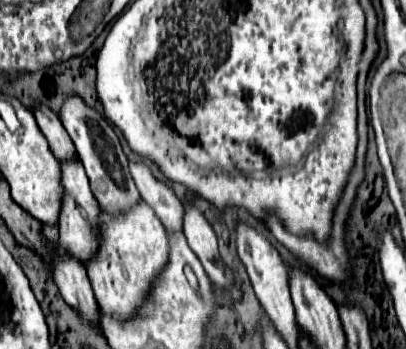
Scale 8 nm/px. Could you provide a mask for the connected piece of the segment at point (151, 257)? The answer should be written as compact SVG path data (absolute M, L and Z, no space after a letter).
M141 198L123 212L111 214L103 206L99 208L97 250L85 262L95 298L103 312L115 318L127 318L147 296L149 284L155 274L165 266L169 254L167 236L161 220L153 208Z

